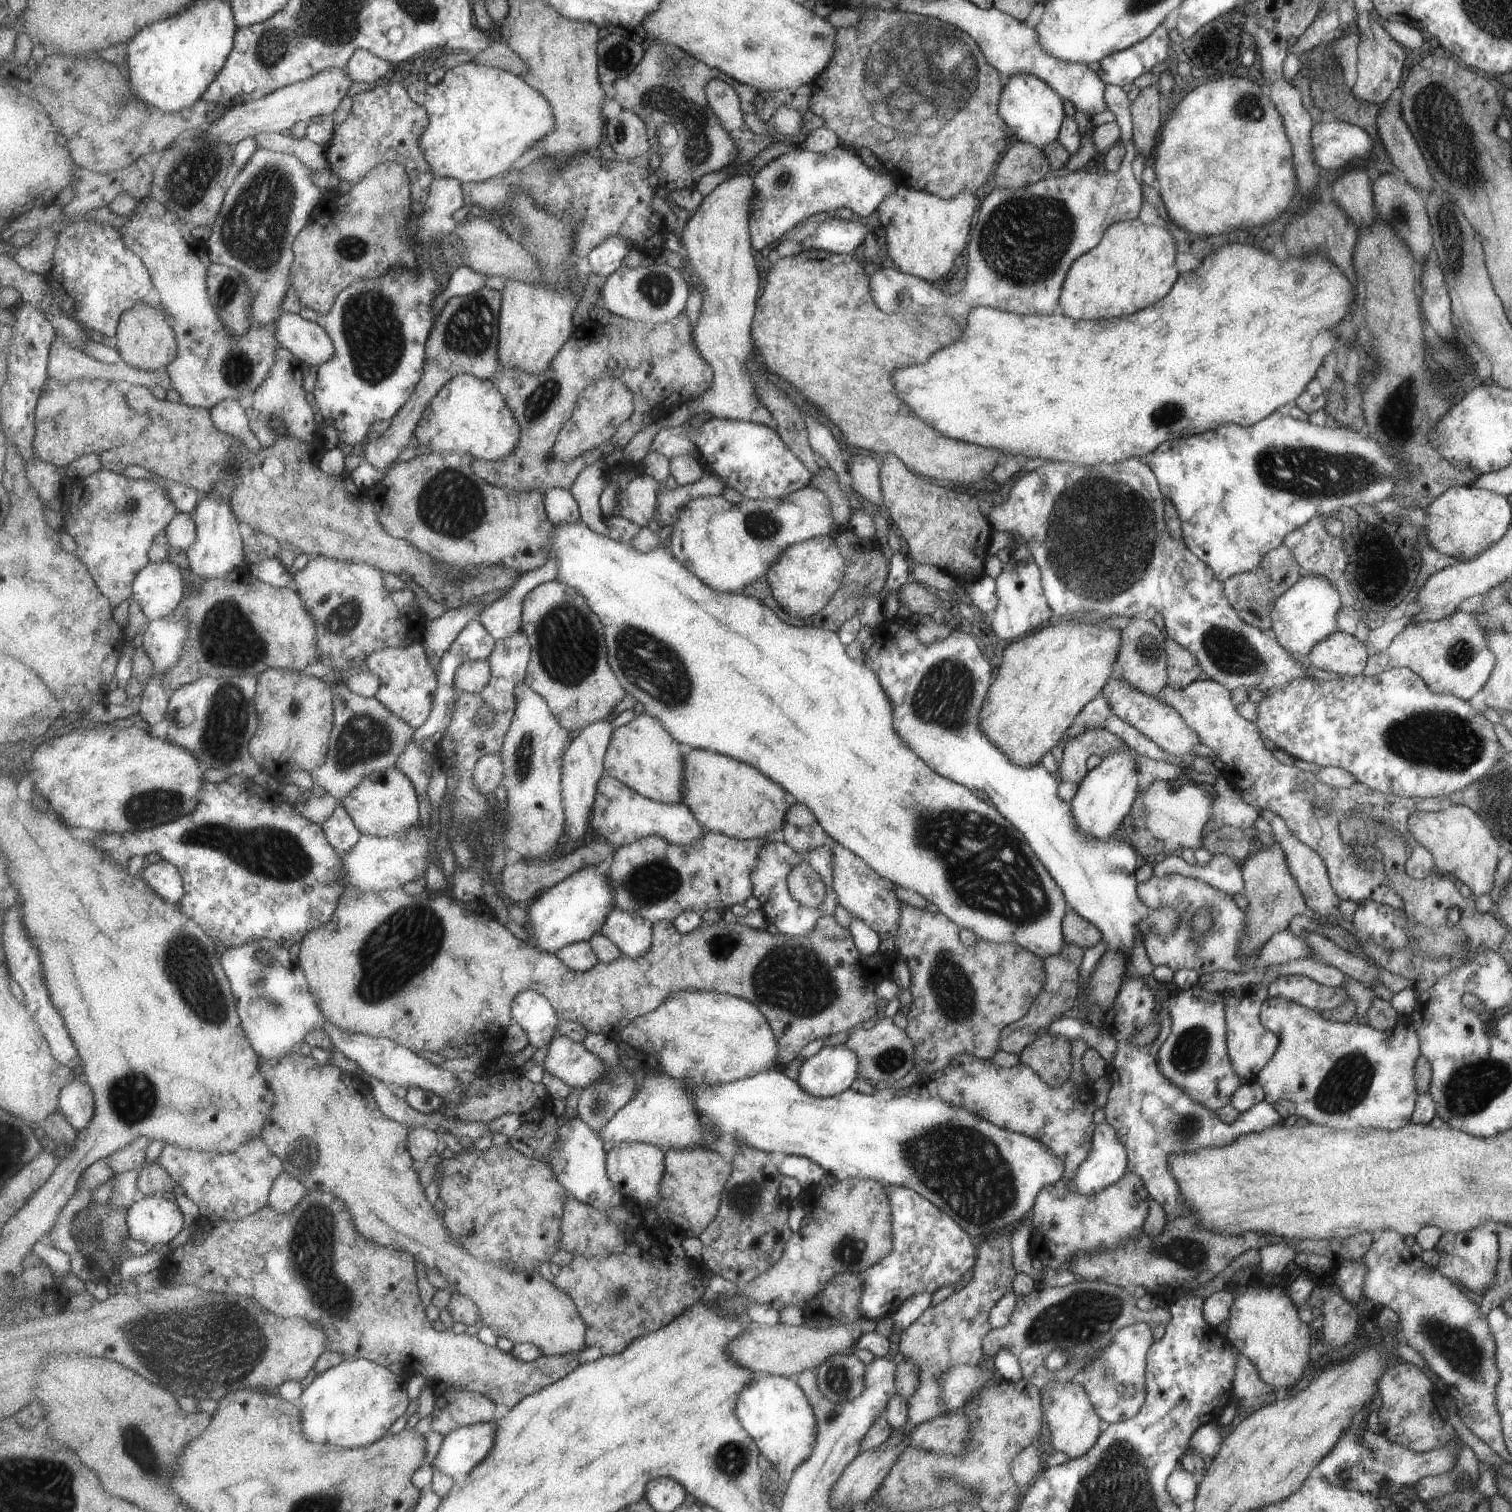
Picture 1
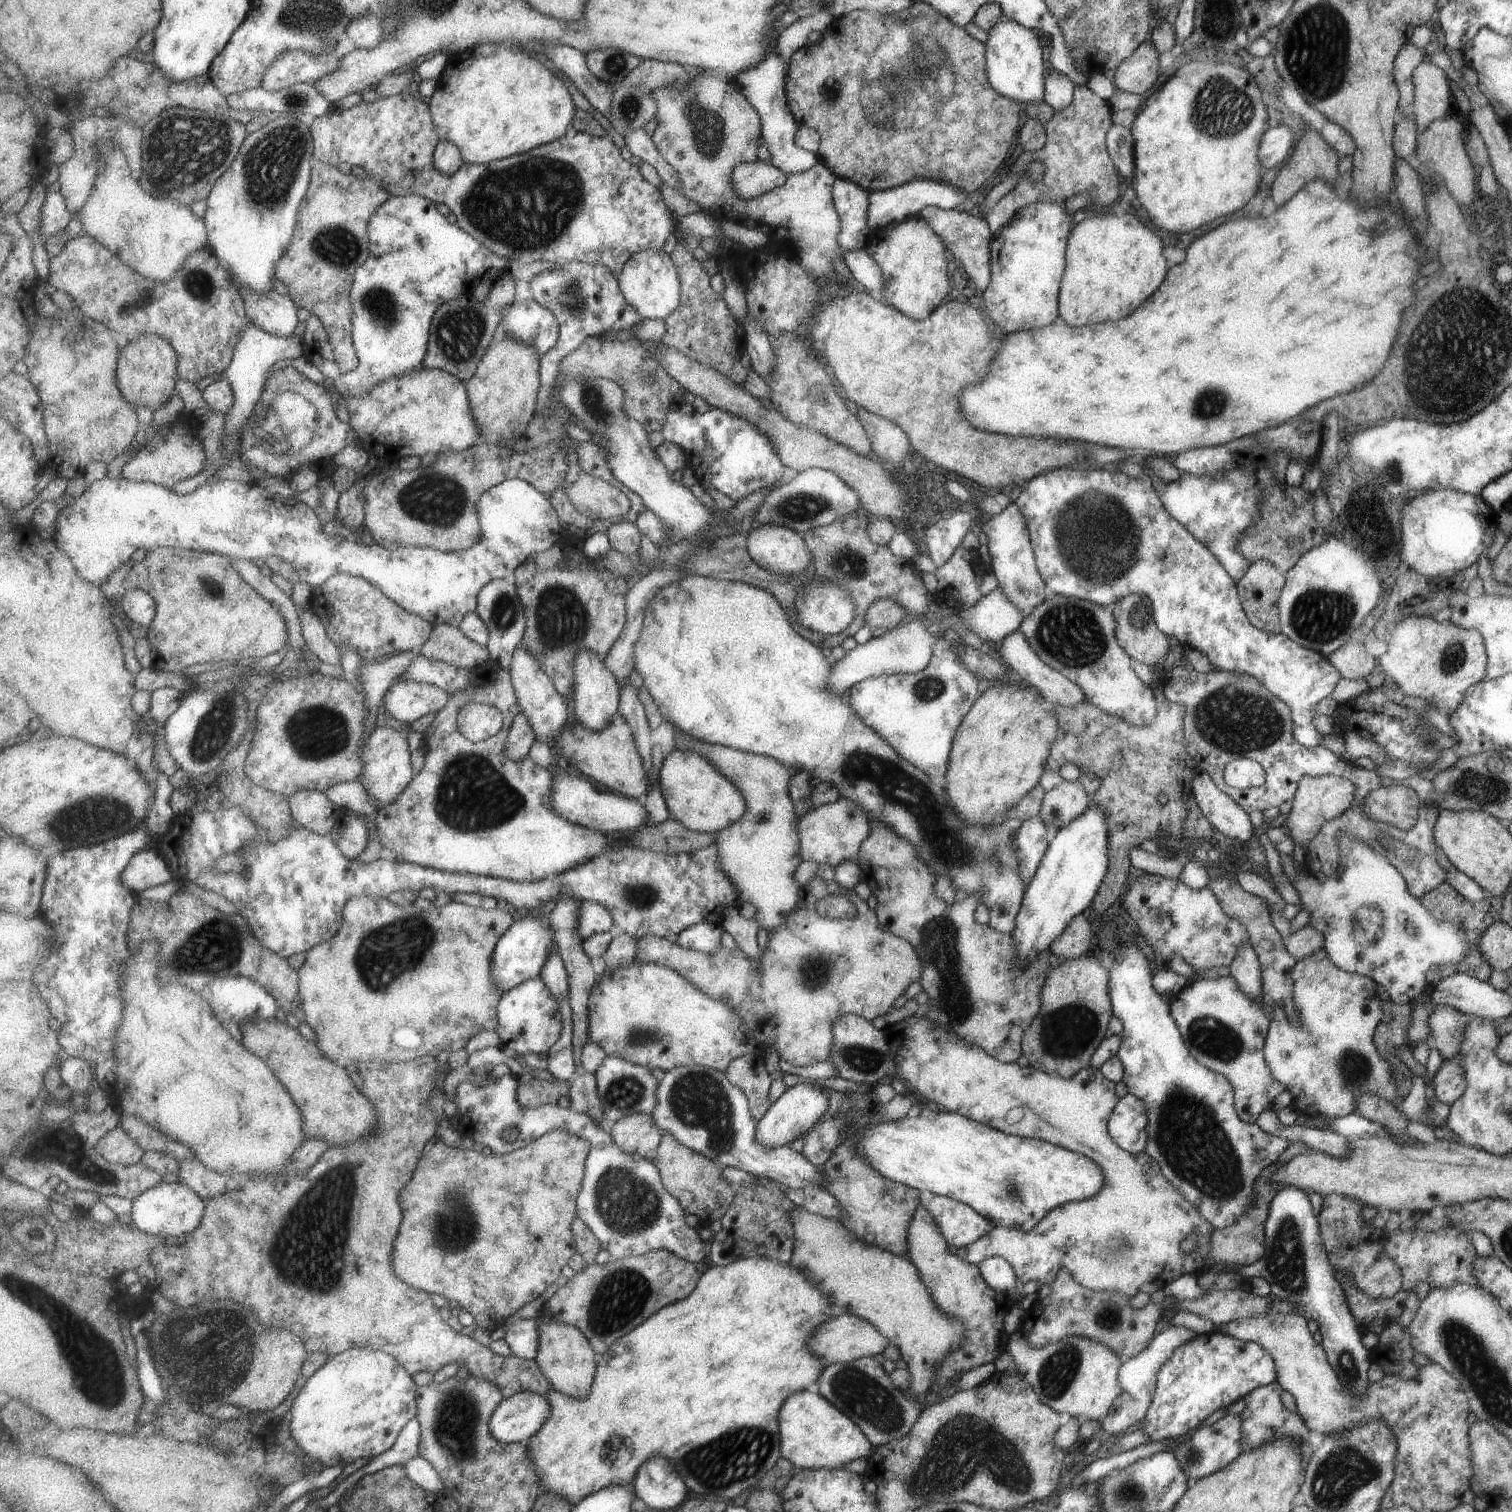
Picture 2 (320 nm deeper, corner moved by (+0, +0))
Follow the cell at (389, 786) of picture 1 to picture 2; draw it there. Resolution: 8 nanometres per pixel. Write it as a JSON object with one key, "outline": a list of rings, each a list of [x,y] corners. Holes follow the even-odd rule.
{"outline":[[[384,724],[376,725],[362,750],[362,758],[364,770],[359,780],[365,790],[383,807],[394,803],[400,797],[400,794],[408,788],[417,773],[412,763],[412,749],[408,741],[408,735]]]}

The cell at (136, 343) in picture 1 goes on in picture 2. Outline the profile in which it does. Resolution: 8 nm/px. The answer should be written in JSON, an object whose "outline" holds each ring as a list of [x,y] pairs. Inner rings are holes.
{"outline":[[[148,334],[129,341],[121,349],[118,362],[118,386],[129,402],[147,406],[152,411],[161,408],[176,394],[178,381],[178,354],[169,339],[158,334]]]}

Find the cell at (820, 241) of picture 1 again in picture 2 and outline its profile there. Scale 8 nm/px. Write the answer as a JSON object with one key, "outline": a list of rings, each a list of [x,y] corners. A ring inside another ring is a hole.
{"outline":[[[917,179],[892,189],[870,191],[868,193],[867,225],[872,230],[877,226],[887,226],[891,222],[901,222],[905,217],[919,215],[920,210],[929,204],[940,209],[959,208],[959,204],[966,197],[966,192],[961,187],[933,179]]]}

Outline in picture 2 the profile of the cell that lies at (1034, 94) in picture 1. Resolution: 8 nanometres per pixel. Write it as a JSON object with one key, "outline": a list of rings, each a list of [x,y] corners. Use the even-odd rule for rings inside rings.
{"outline":[[[1002,16],[991,29],[987,31],[984,42],[987,77],[990,86],[1000,95],[1022,102],[1022,104],[1043,101],[1043,60],[1041,48],[1037,44],[1035,34],[1030,28],[1023,28],[1013,19]]]}

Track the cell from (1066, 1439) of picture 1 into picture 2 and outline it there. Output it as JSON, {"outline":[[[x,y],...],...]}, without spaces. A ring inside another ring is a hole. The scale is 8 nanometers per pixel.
{"outline":[[[1019,1329],[1005,1338],[1003,1350],[1011,1355],[1018,1373],[1026,1379],[1033,1390],[1051,1410],[1065,1414],[1068,1418],[1077,1417],[1079,1421],[1091,1419],[1101,1420],[1111,1411],[1113,1400],[1121,1392],[1118,1382],[1119,1370],[1122,1363],[1119,1358],[1108,1346],[1100,1342],[1091,1340],[1087,1337],[1066,1336],[1050,1342],[1041,1348],[1029,1347],[1027,1339],[1021,1334]]]}

